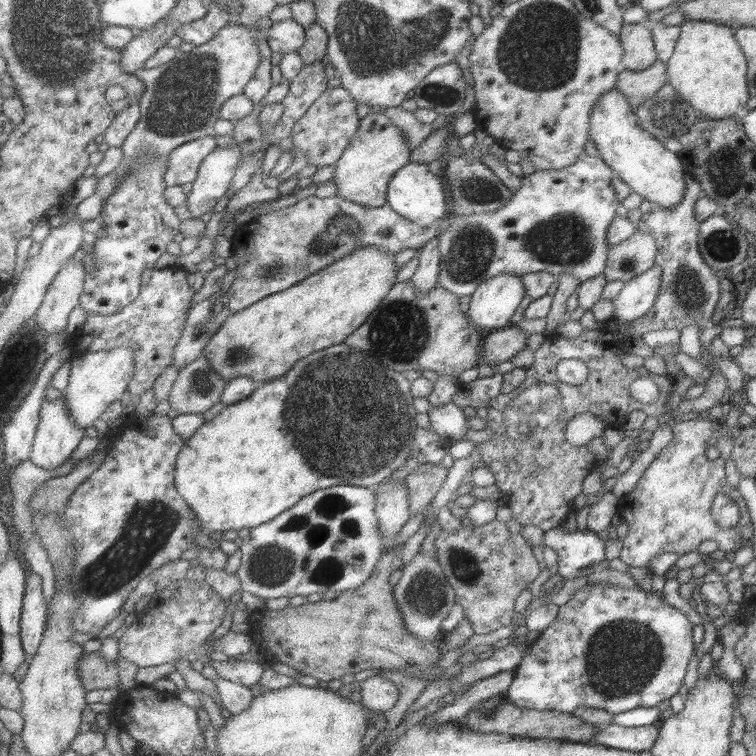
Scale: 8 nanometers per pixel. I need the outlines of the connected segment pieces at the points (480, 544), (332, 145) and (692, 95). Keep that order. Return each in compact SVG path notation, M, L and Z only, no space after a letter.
M494 519L479 527L463 527L456 532L441 529L434 545L438 562L441 563L449 583L455 588L457 603L461 603L465 607L465 617L469 619L469 624L475 634L487 634L497 630L500 626L510 624L516 613L513 611L515 599L523 589L529 587L531 581L536 579L540 573L539 564L534 558L531 546L520 534L511 534L505 523L499 522L499 520Z
M343 87L329 88L320 98L309 108L305 117L297 121L291 140L294 150L301 152L307 157L308 164L314 167L327 167L336 165L343 156L349 142L360 129L362 119L357 114L358 102L350 94L349 90Z
M685 20L679 26L680 34L676 46L666 63L667 84L702 118L719 120L735 117L736 110L745 106L750 95L747 89L746 61L734 40L733 29L703 20Z

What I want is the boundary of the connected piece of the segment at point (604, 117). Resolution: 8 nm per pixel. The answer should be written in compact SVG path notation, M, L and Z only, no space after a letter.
M613 88L594 105L588 122L589 139L593 140L597 155L618 175L631 192L663 208L675 206L685 194L685 167L675 152L663 147L636 121L626 99Z

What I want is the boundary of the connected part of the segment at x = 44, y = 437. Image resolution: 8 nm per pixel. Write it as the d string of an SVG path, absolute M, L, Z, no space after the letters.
M63 391L57 400L45 397L31 460L45 470L59 468L71 458L83 438L85 430L69 410L67 392Z

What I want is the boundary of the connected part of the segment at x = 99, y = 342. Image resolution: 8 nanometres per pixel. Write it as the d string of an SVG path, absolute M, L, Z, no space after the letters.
M146 268L141 278L141 292L135 302L131 302L129 306L127 304L123 310L111 316L87 314L84 325L70 335L68 349L72 358L81 357L84 353L129 346L135 352L137 374L129 383L128 391L133 397L145 394L153 388L155 381L168 366L174 364L177 343L181 341L187 327L191 296L195 296L196 292L189 280L189 272L183 268Z

